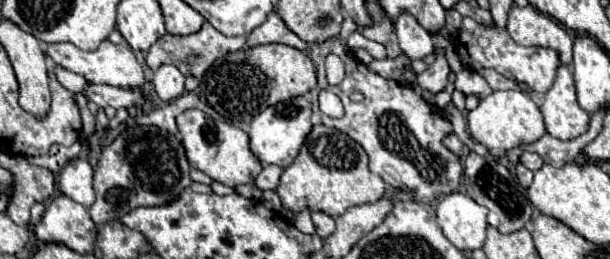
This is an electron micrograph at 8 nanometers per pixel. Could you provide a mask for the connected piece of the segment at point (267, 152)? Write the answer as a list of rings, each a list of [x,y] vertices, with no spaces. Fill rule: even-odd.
[[[303,96],[279,102],[275,106],[265,108],[261,114],[257,114],[251,120],[251,130],[249,130],[251,150],[261,162],[287,168],[289,164],[293,164],[293,160],[299,154],[299,150],[301,150],[307,134],[311,132],[311,128],[313,128],[313,124],[311,124],[311,104]]]

